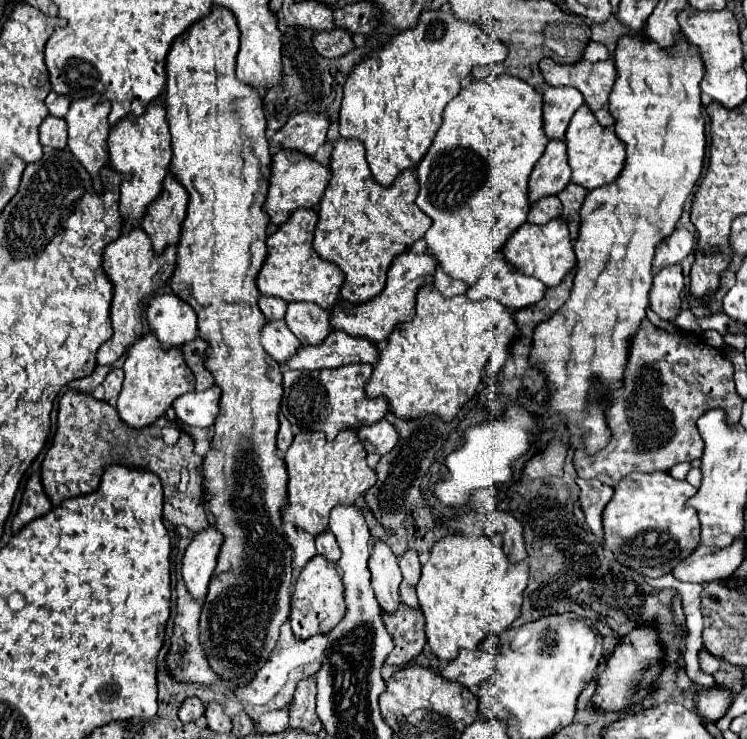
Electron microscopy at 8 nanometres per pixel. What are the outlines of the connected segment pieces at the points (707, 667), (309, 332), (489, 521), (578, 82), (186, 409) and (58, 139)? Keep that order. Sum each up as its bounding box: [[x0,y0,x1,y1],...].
[[698,649,722,675],[286,301,330,345],[484,511,526,561],[540,57,616,127],[174,385,220,427],[40,117,68,149]]

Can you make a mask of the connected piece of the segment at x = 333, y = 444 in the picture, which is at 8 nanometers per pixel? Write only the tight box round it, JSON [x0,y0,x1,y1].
[278,415,376,535]

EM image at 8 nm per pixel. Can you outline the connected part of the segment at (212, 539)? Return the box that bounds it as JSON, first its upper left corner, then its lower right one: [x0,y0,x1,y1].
[182,525,224,599]

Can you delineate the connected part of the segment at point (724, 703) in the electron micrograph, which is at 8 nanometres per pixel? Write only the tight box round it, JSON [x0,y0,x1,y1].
[698,687,730,723]

